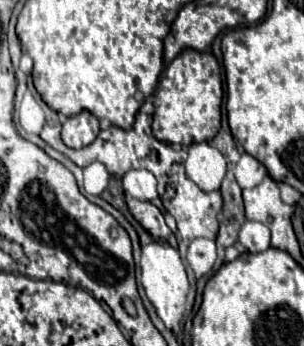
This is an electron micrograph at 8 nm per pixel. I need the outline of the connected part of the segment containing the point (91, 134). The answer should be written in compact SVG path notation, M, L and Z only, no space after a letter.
M81 111L73 117L67 117L67 121L63 123L63 131L61 131L61 139L67 147L71 149L81 149L89 143L95 141L99 133L99 121L95 115L91 115L89 111Z

